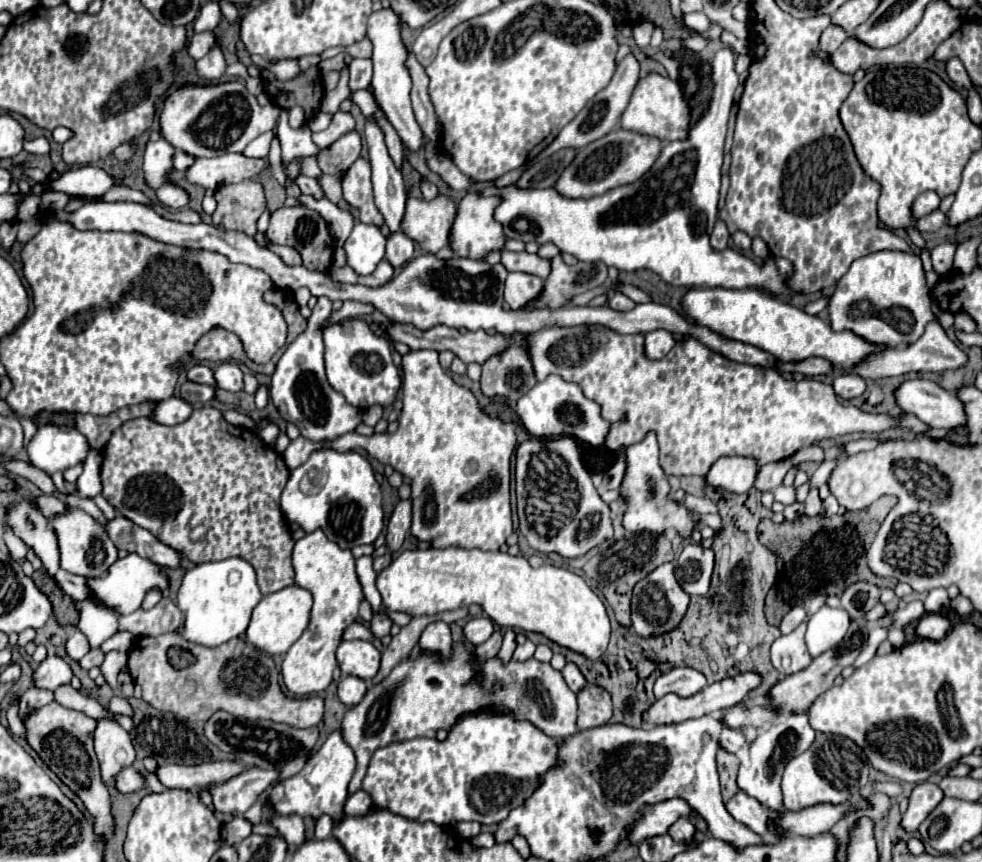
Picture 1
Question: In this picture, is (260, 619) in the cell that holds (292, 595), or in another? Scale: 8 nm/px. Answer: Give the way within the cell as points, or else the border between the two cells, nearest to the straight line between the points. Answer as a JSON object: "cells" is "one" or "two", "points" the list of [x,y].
{"cells":"one","points":[[291,599]]}

